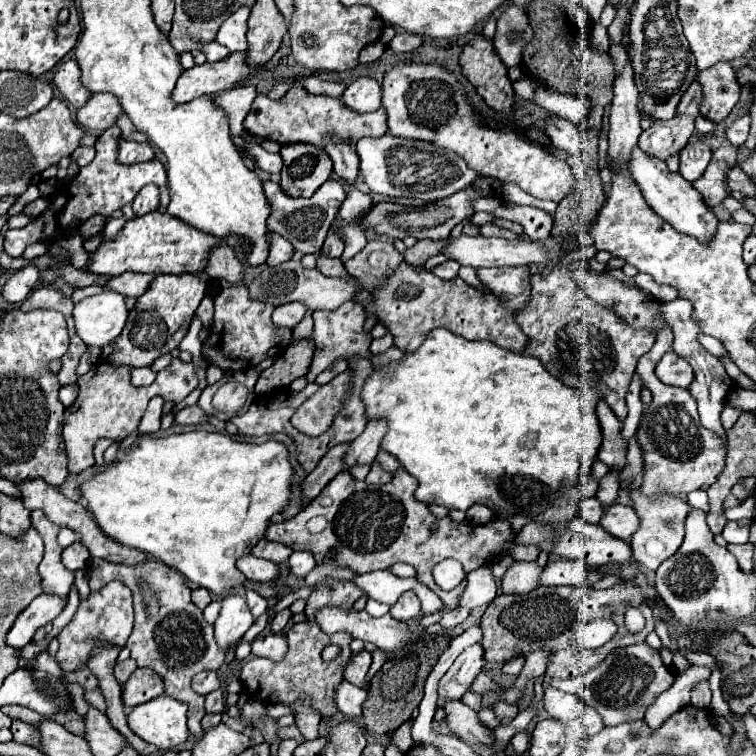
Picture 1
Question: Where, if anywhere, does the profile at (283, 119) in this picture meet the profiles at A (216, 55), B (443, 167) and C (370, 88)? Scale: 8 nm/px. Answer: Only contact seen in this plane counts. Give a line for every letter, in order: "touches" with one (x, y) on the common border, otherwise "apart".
A: apart
B: touches (371, 137)
C: touches (356, 111)

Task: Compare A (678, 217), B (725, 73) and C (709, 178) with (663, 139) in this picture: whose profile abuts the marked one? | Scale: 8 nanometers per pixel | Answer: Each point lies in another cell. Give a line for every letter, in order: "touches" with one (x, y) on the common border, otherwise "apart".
A: touches (649, 154)
B: touches (701, 93)
C: apart

